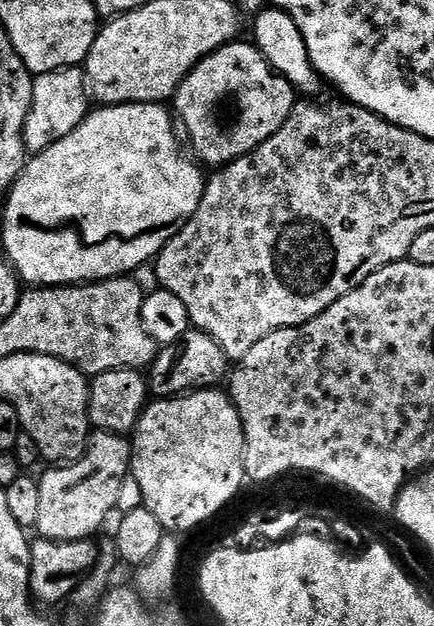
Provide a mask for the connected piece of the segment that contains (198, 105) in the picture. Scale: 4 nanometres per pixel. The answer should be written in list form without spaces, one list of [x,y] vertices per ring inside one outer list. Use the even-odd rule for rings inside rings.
[[[244,41],[229,42],[227,46],[218,48],[213,54],[203,58],[188,73],[186,80],[182,80],[182,84],[174,95],[175,117],[178,119],[179,125],[180,122],[184,125],[184,130],[188,133],[193,148],[196,149],[195,157],[205,167],[229,166],[234,160],[254,152],[254,148],[258,148],[263,142],[270,140],[270,136],[274,136],[274,132],[278,132],[278,128],[282,128],[282,124],[286,124],[290,112],[298,101],[297,91],[281,74],[277,74],[273,70],[272,65],[264,59],[261,50],[251,41]]]

